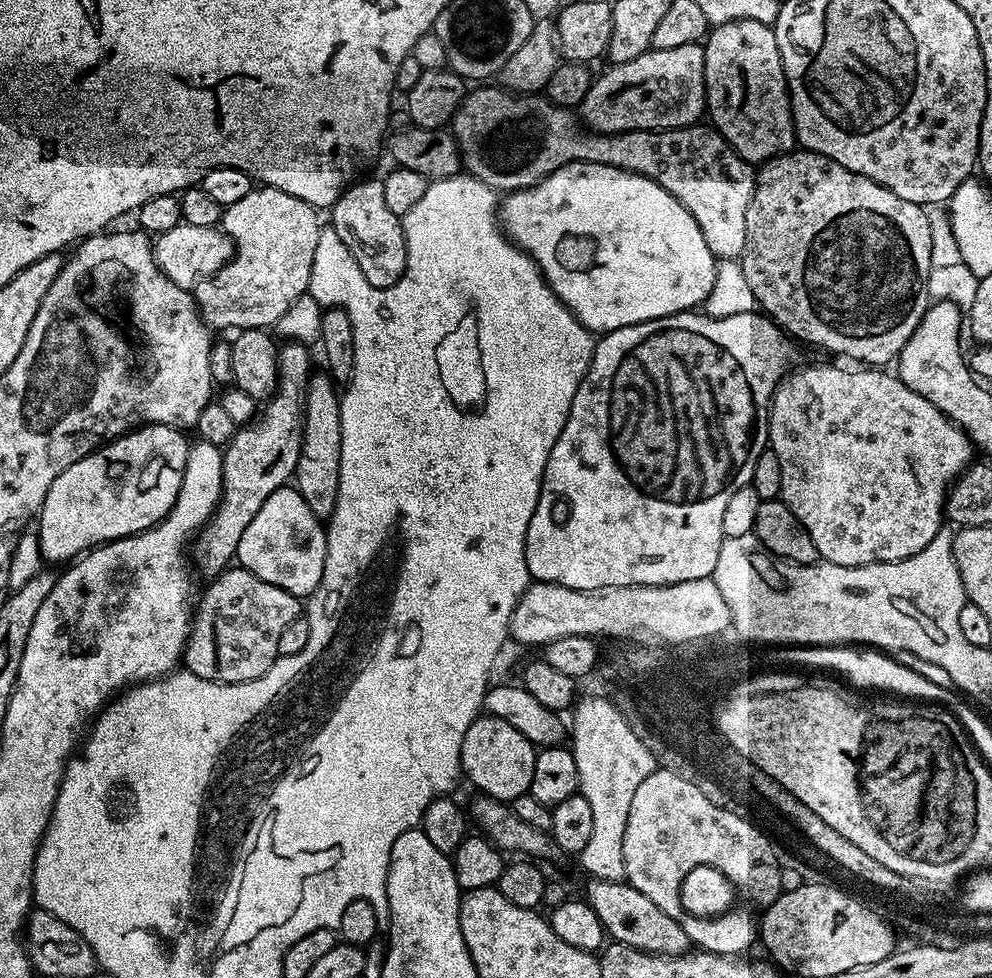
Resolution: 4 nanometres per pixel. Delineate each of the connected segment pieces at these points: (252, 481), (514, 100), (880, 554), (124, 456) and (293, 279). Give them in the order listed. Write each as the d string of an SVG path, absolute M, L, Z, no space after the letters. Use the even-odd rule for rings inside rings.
M297 342L285 343L280 348L276 391L259 409L256 419L251 424L237 427L232 441L223 445L220 505L194 540L195 567L197 564L201 574L207 578L219 576L233 563L238 542L246 526L250 526L254 514L262 510L262 502L266 502L274 490L285 487L295 477L298 454L302 450L308 379L314 375L312 356L308 352L311 352L309 345Z
M476 86L476 88L467 93L464 101L460 104L459 110L450 121L450 131L452 137L456 139L456 145L460 148L460 162L463 171L474 179L482 181L486 186L490 186L497 193L507 194L517 192L523 188L534 186L542 178L546 178L550 174L554 174L554 170L558 170L567 164L573 164L575 160L581 160L587 164L601 164L602 166L614 166L618 170L626 170L633 172L639 176L650 178L654 182L658 182L658 186L662 186L674 198L678 198L678 202L682 202L682 206L686 206L686 210L690 210L690 214L694 218L694 222L698 222L698 230L702 230L702 238L706 241L706 246L710 246L710 254L719 260L737 260L739 261L742 250L746 246L746 206L750 204L750 198L754 192L756 178L754 175L753 165L747 160L743 160L738 153L724 140L724 135L716 131L715 127L707 126L703 123L691 124L689 128L664 128L660 132L651 132L650 130L630 130L629 132L619 132L618 134L601 134L593 132L582 126L575 111L558 106L554 101L548 99L544 94L521 94L518 92L510 92L503 86L495 86L496 88L484 88L488 86Z
M812 364L809 368L800 368L789 371L784 379L780 381L780 385L776 387L776 393L772 395L772 406L768 410L768 443L770 450L774 454L778 454L778 466L782 466L782 486L780 487L780 496L789 510L798 518L798 522L806 530L806 534L810 534L810 542L814 542L817 557L821 561L837 564L838 566L866 566L867 564L892 564L895 560L905 560L914 554L918 554L926 546L930 546L930 542L938 534L938 530L942 527L946 520L946 501L948 498L948 490L955 484L956 480L963 474L965 468L973 463L974 445L968 439L968 435L960 428L960 425L946 414L942 414L942 410L938 410L938 406L934 406L934 402L926 402L926 398L922 398L922 394L914 394L914 390L910 390L910 386L906 386L900 380L899 376L888 370L860 370L864 372L851 372L848 368L831 368L828 364Z
M146 424L105 444L103 448L97 448L86 458L74 462L70 470L62 470L62 474L54 478L54 486L50 486L38 513L38 535L43 559L48 562L72 562L81 554L102 544L109 544L111 540L119 540L121 536L136 536L159 524L175 506L178 490L182 486L190 447L190 440L184 436L187 435L181 429L171 428L169 424Z
M267 186L253 187L246 198L227 205L222 231L232 239L232 261L196 285L194 295L200 317L209 329L271 329L296 299L308 292L310 266L322 227L317 209L302 198Z

